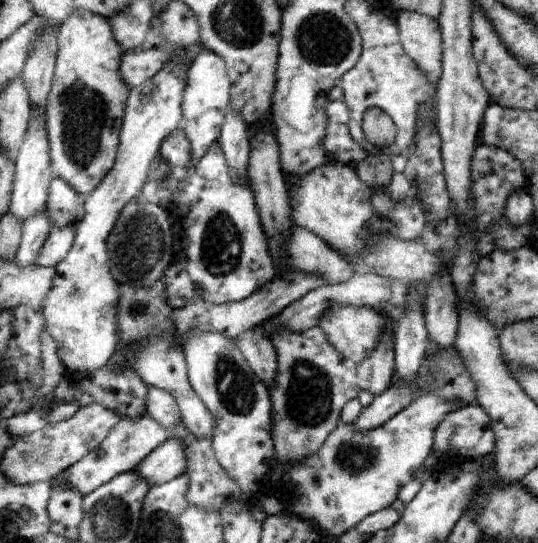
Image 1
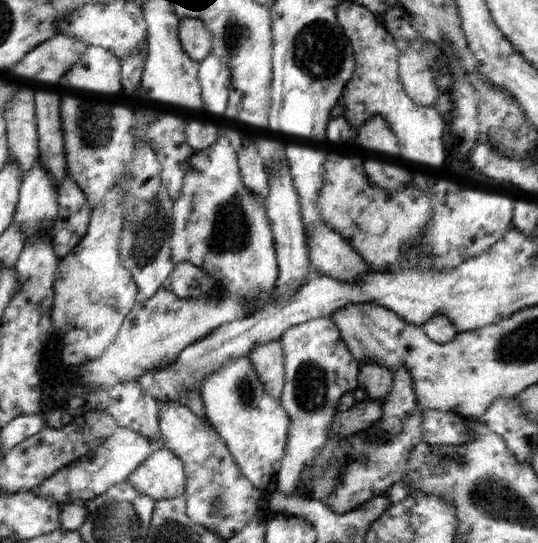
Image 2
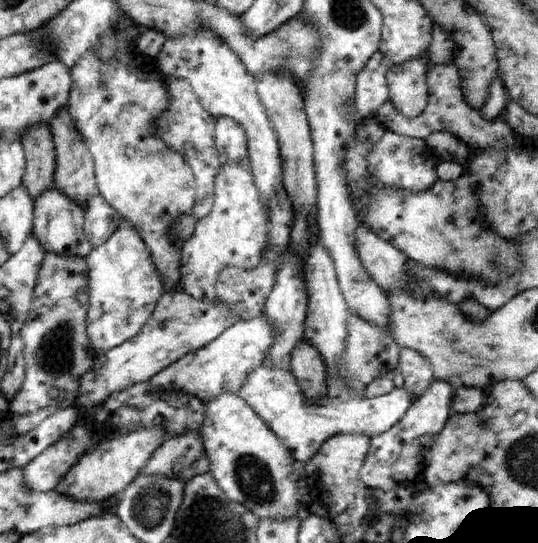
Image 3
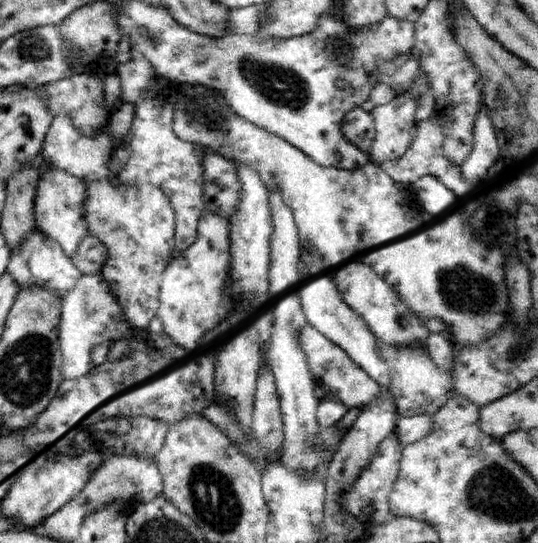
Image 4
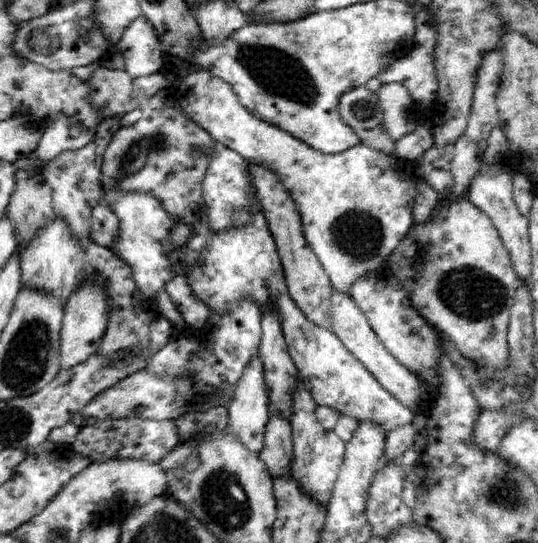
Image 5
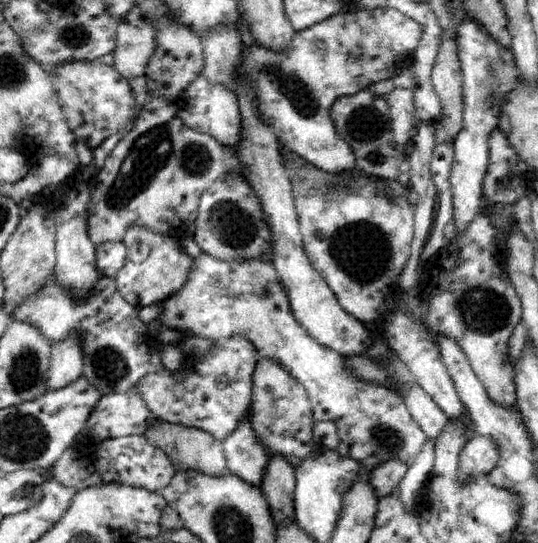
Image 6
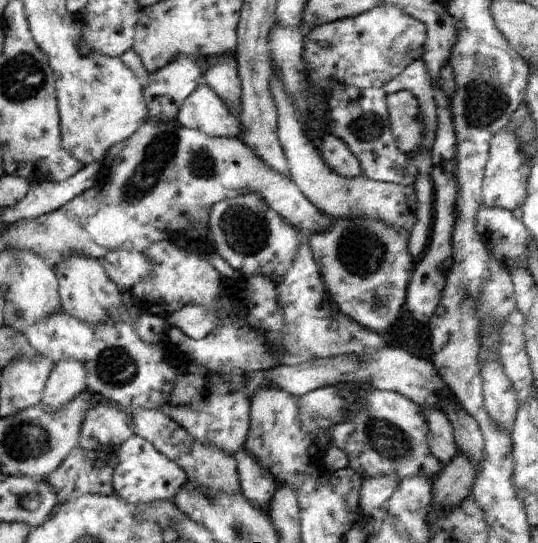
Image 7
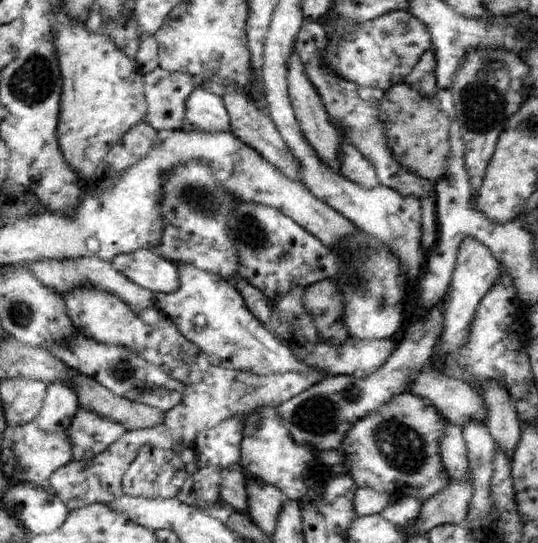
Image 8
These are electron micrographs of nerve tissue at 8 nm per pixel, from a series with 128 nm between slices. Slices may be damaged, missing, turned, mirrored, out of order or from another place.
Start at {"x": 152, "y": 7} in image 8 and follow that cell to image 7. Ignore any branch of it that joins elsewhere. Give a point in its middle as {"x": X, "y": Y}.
{"x": 110, "y": 19}

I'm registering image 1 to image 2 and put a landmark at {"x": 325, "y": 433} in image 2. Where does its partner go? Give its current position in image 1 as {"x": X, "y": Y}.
{"x": 326, "y": 445}

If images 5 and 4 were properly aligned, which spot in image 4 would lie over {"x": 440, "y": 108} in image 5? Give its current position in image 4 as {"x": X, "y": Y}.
{"x": 443, "y": 131}

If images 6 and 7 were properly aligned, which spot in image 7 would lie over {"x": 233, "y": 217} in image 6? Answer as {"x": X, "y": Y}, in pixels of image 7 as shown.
{"x": 241, "y": 221}

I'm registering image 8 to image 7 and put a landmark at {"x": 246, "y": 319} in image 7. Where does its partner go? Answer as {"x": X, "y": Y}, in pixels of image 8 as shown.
{"x": 244, "y": 322}

